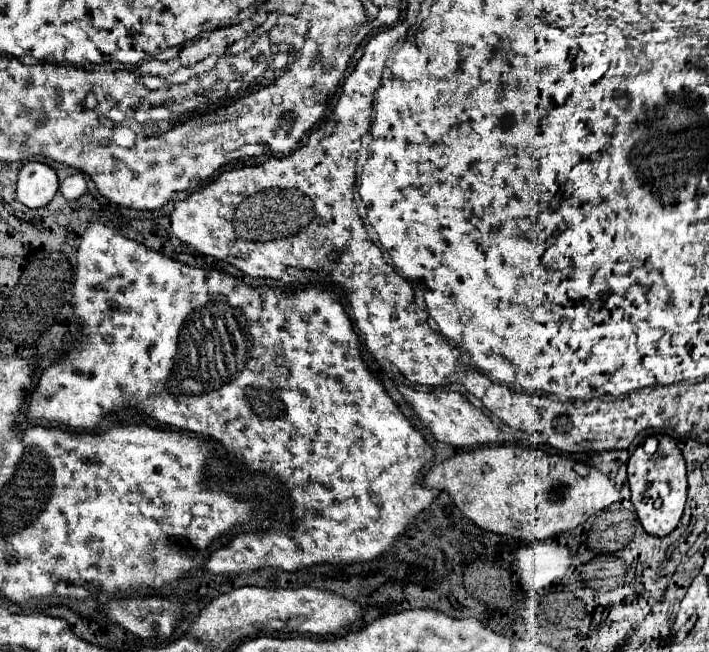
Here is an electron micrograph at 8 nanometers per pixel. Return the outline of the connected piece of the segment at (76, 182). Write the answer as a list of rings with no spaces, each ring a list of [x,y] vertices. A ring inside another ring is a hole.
[[[75,173],[75,175],[69,175],[67,179],[63,179],[59,187],[61,187],[61,193],[65,199],[79,199],[85,193],[87,183],[81,173]]]

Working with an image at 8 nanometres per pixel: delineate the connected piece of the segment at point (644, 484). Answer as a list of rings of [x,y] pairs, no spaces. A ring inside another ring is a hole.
[[[661,435],[659,447],[653,455],[647,455],[643,447],[637,447],[629,459],[627,473],[631,485],[631,503],[635,505],[643,529],[655,537],[669,535],[677,527],[687,499],[687,469],[677,443],[671,437]]]

